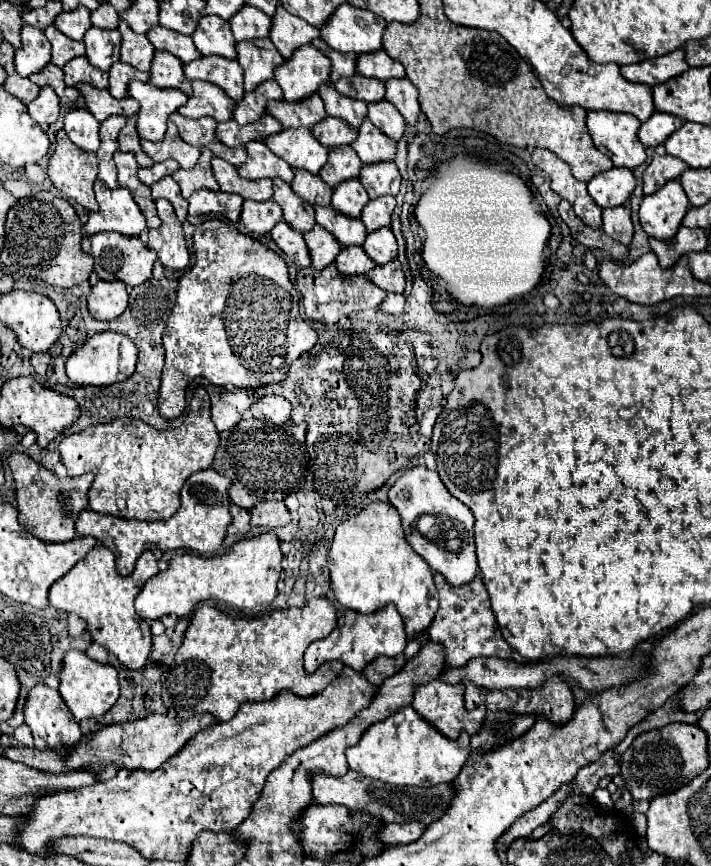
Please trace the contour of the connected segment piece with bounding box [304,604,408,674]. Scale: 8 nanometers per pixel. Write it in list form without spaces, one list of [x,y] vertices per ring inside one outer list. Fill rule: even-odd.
[[[392,604],[388,608],[384,608],[384,612],[374,612],[372,616],[364,616],[360,612],[346,610],[338,618],[338,626],[326,638],[316,640],[308,646],[308,650],[304,654],[304,670],[308,674],[312,674],[324,662],[340,660],[342,664],[362,672],[366,668],[366,664],[370,664],[374,658],[378,658],[382,654],[384,656],[398,656],[406,648],[406,642],[408,642],[408,638],[404,632],[404,624],[402,624],[396,608],[392,608]]]

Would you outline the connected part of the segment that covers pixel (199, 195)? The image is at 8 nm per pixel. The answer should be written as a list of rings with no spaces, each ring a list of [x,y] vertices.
[[[194,192],[190,196],[190,216],[224,216],[230,222],[240,220],[242,202],[240,196],[228,196],[226,192]]]

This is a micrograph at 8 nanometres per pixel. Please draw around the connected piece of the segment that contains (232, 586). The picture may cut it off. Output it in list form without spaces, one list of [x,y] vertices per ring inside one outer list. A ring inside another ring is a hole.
[[[264,532],[254,538],[242,538],[224,556],[194,556],[182,554],[170,560],[168,570],[156,574],[144,584],[136,596],[136,614],[142,620],[158,620],[166,614],[188,616],[198,602],[224,600],[246,616],[264,614],[276,598],[276,582],[282,572],[280,540],[272,532]]]

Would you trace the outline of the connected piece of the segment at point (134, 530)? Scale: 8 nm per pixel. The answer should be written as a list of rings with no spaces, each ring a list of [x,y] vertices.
[[[202,470],[198,474],[192,474],[182,492],[180,492],[180,510],[168,518],[158,522],[136,522],[136,520],[124,520],[114,516],[100,516],[92,510],[82,510],[76,520],[78,536],[94,536],[100,540],[106,548],[110,548],[116,556],[116,568],[120,576],[128,576],[134,570],[136,558],[146,550],[176,550],[186,548],[200,554],[216,552],[222,546],[222,540],[226,536],[226,528],[230,524],[230,480],[226,476],[220,476],[216,470]]]

